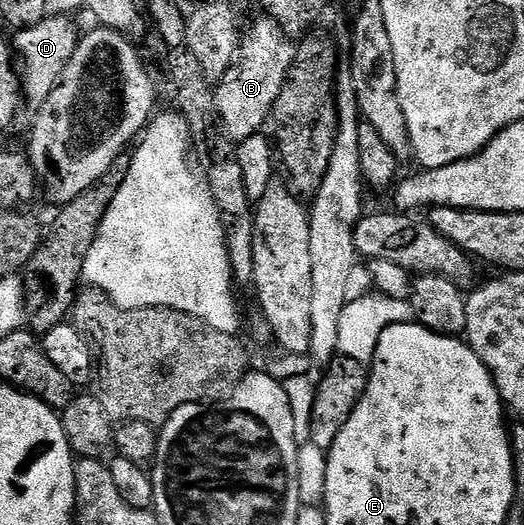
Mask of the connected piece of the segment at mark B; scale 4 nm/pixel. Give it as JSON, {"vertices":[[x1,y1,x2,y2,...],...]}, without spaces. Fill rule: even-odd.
{"vertices":[[268,18,260,19,247,28,241,46,237,49,237,57,231,62,227,74,223,74,223,78,215,84,217,118,221,122,221,131,234,145,242,144,247,138,258,135,264,129,261,127,270,123,275,98,279,98,279,90,285,84,289,68,293,64,294,41,282,32,275,21]]}

